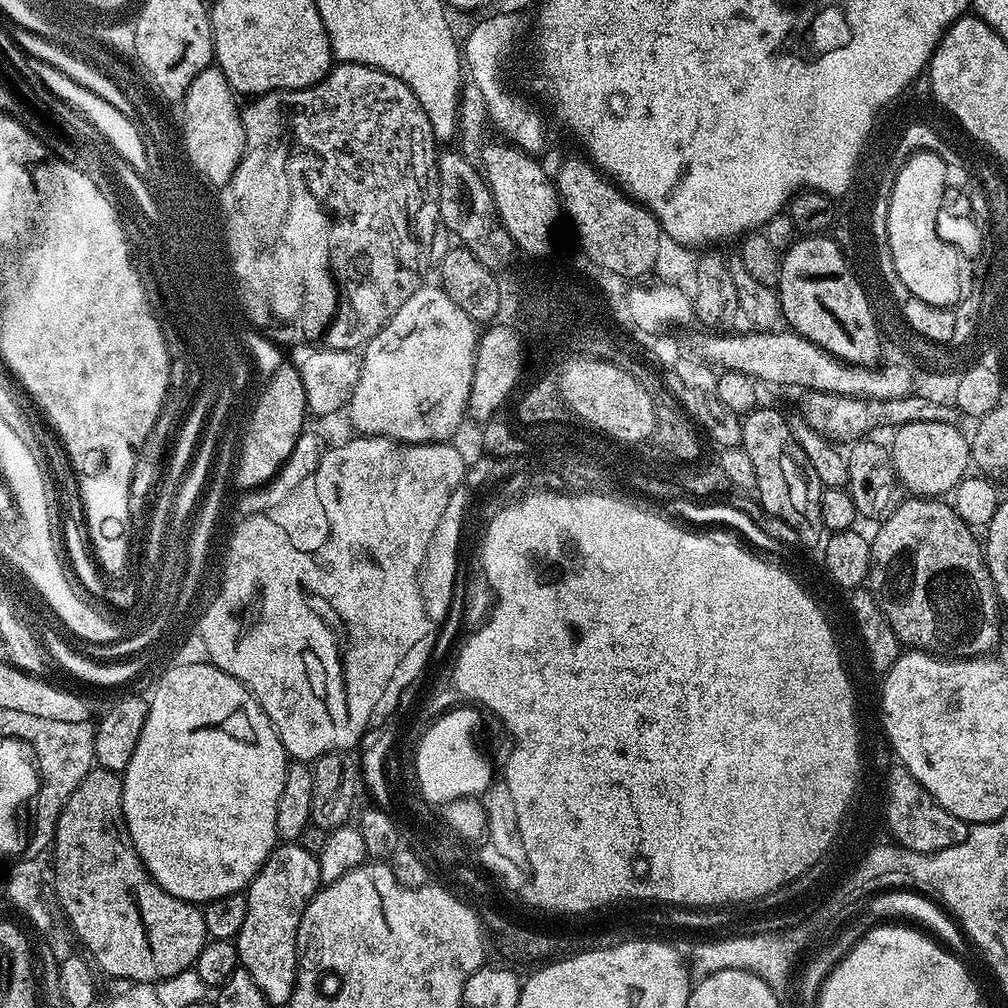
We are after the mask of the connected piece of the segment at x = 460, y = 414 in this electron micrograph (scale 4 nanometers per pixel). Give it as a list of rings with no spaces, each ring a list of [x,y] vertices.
[[[422,286],[410,298],[410,302],[406,302],[406,306],[402,306],[402,310],[398,310],[398,314],[394,314],[394,318],[390,318],[390,322],[378,333],[373,340],[369,340],[362,349],[362,374],[358,378],[358,386],[352,395],[350,405],[350,415],[352,417],[352,426],[357,433],[365,436],[387,436],[389,440],[398,440],[406,444],[423,444],[425,442],[444,442],[449,439],[444,433],[444,422],[459,422],[466,419],[468,411],[468,399],[470,398],[470,386],[474,378],[474,362],[476,361],[476,341],[478,339],[478,325],[475,320],[471,320],[466,314],[466,310],[461,310],[459,306],[454,306],[454,302],[447,294],[444,293],[443,287],[428,288]]]

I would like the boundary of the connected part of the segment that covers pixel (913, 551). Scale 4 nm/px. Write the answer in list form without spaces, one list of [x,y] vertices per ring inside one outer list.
[[[909,495],[900,501],[899,506],[890,514],[888,519],[879,525],[876,537],[871,537],[872,557],[868,567],[867,587],[870,589],[873,598],[878,602],[882,614],[890,622],[894,634],[899,638],[901,645],[907,646],[912,650],[921,652],[931,652],[939,654],[945,658],[963,658],[966,656],[982,656],[993,651],[992,647],[1000,640],[1000,608],[996,605],[998,593],[992,586],[992,576],[988,573],[988,565],[984,563],[984,553],[981,541],[972,537],[973,529],[956,513],[955,507],[951,503],[947,504],[944,498],[929,498],[926,496]]]

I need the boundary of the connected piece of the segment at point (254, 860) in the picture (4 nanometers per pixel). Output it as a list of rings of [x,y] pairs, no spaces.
[[[208,664],[177,666],[167,670],[160,680],[155,681],[152,700],[148,704],[146,726],[142,726],[142,738],[138,738],[138,746],[134,746],[134,758],[130,758],[130,766],[126,766],[126,770],[122,773],[124,821],[136,852],[148,868],[148,875],[158,882],[158,886],[162,886],[162,890],[174,894],[174,898],[187,900],[188,903],[197,906],[209,904],[214,898],[222,898],[226,894],[244,892],[278,843],[276,835],[278,794],[282,794],[282,782],[286,782],[289,763],[288,751],[282,746],[274,726],[266,718],[259,702],[233,676]]]

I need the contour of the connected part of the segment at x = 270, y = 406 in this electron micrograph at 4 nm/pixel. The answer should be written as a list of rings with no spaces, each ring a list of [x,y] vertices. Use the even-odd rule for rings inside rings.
[[[283,366],[275,373],[272,381],[263,386],[259,401],[260,411],[256,414],[256,424],[248,435],[247,445],[238,448],[240,464],[235,465],[234,481],[240,490],[259,490],[275,476],[277,470],[286,462],[290,450],[294,450],[294,442],[301,432],[305,431],[304,416],[306,405],[302,378],[298,378],[298,370],[291,366]]]

